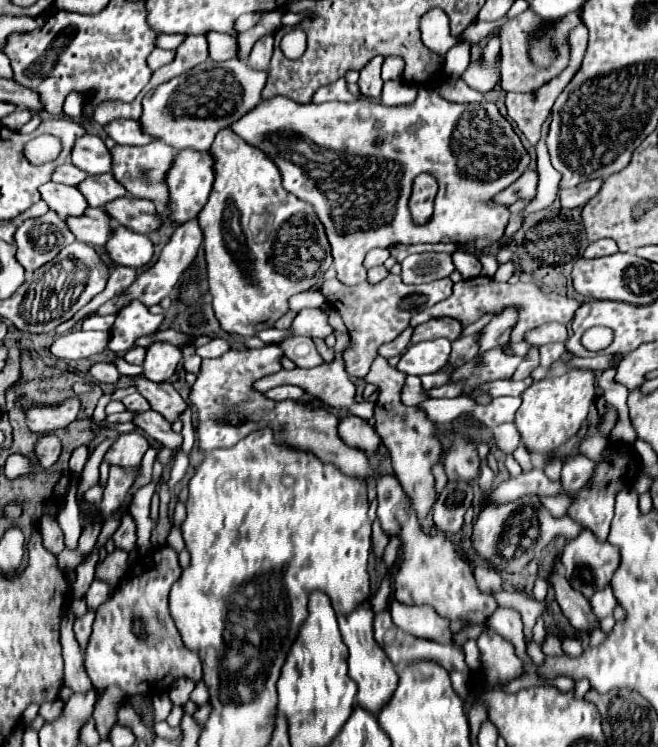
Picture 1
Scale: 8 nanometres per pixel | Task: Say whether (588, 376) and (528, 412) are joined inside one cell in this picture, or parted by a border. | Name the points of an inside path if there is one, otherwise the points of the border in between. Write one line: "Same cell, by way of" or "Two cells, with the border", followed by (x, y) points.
Same cell, by way of (563, 389), (544, 397)

